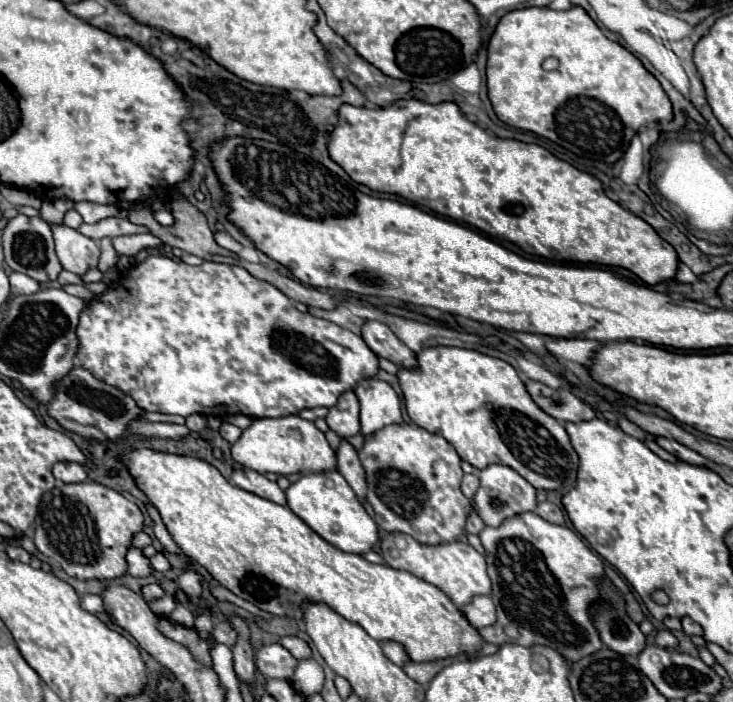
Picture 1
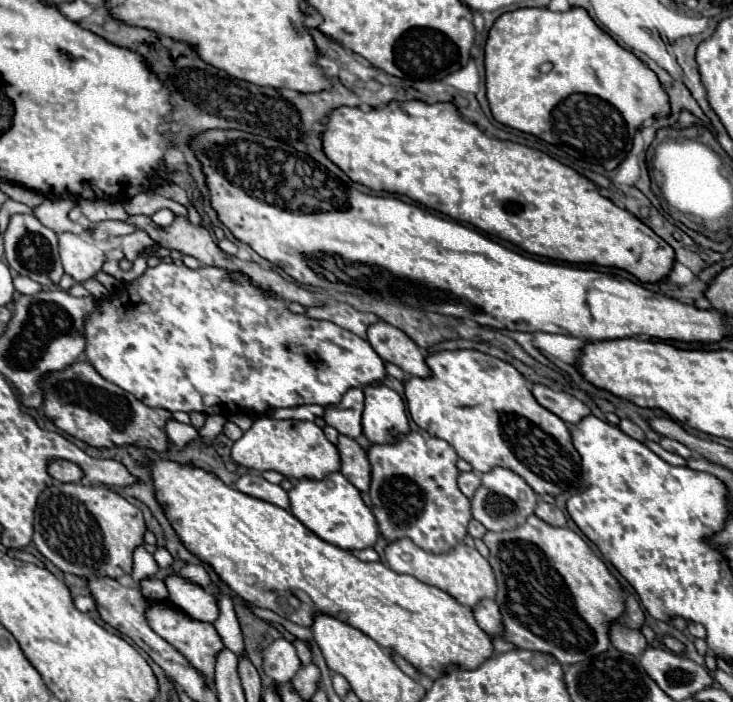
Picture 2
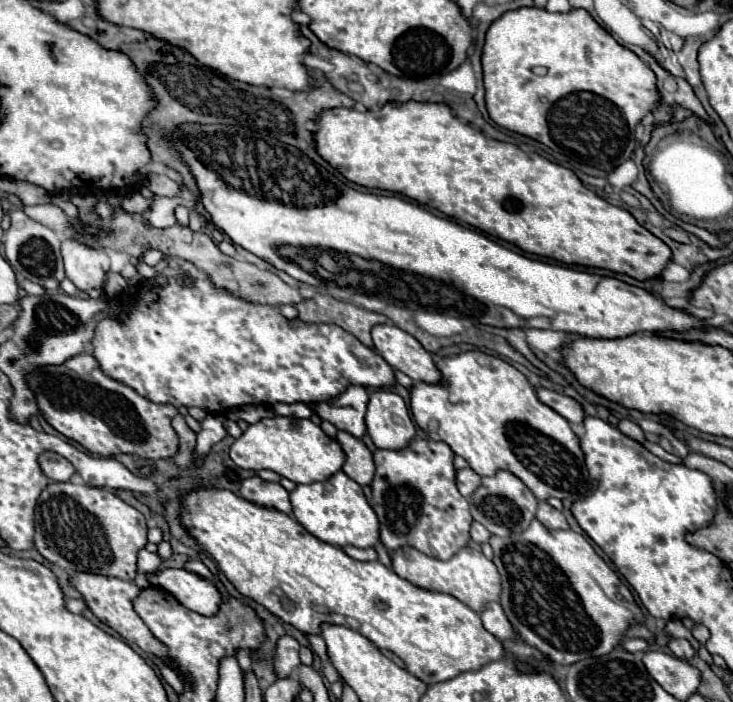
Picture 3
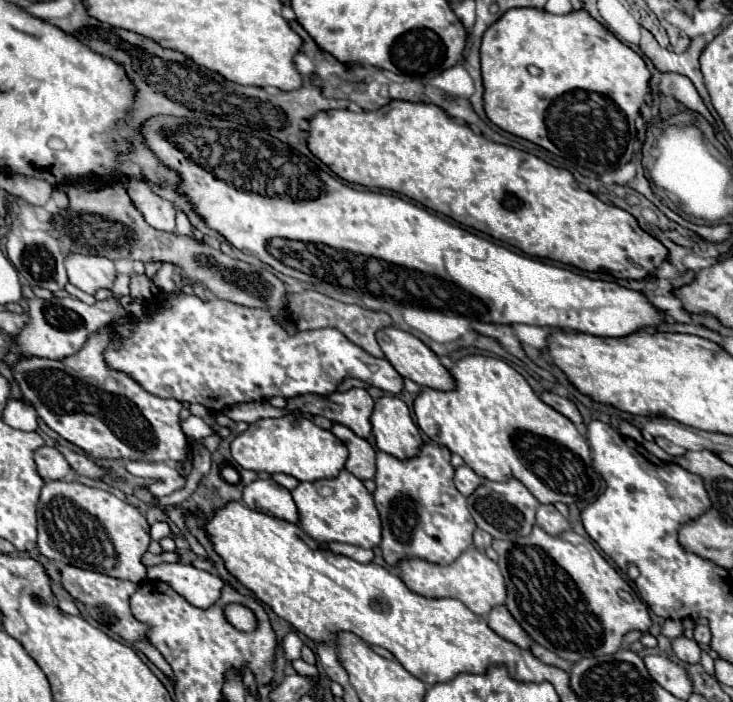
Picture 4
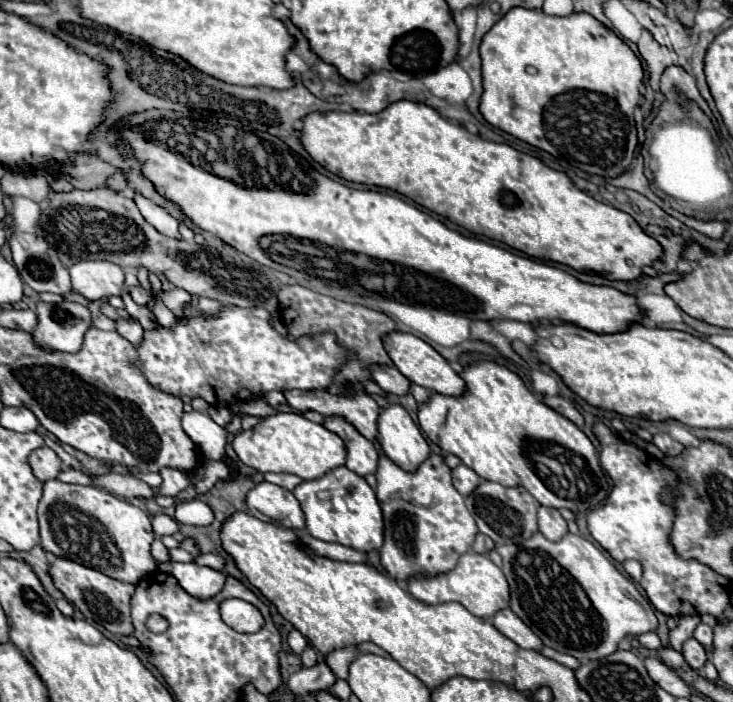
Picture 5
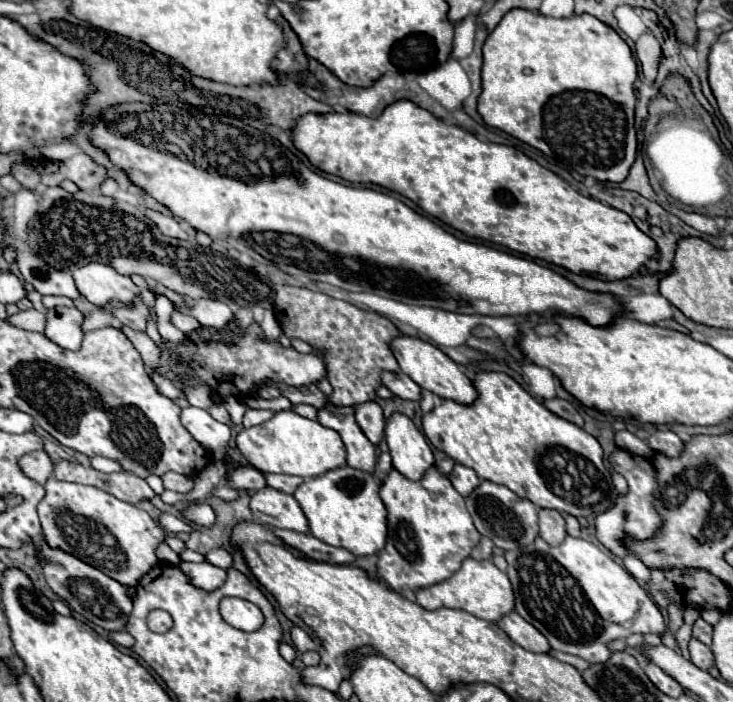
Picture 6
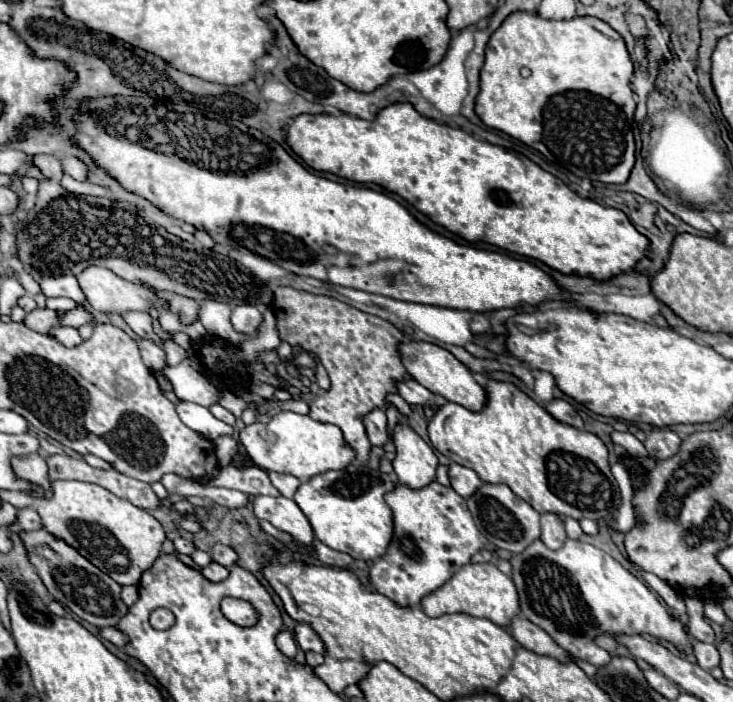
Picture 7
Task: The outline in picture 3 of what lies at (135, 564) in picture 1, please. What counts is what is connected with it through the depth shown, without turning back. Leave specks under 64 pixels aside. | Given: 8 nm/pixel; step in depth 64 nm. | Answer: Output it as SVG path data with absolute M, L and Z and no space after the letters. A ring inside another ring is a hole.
M142 548L142 550L138 552L138 574L136 574L136 578L134 578L134 584L136 584L138 588L146 588L146 586L148 586L146 576L152 574L152 572L156 572L156 570L160 568L160 564L162 564L162 560L160 560L156 554L152 554L152 552L148 552L146 548Z

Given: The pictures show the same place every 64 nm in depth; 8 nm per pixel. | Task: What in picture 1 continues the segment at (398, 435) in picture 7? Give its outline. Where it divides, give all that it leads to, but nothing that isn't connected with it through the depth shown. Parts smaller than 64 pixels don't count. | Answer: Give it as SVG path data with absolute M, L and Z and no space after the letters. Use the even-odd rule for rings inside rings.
M366 378L352 390L360 402L360 428L364 436L370 436L370 432L384 428L386 424L394 424L394 420L402 420L400 400L388 382Z

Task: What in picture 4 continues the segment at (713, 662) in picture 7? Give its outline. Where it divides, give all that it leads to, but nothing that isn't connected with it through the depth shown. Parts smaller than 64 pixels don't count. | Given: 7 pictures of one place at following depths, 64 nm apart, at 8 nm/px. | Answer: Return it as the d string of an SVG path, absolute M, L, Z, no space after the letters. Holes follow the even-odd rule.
M686 636L672 640L672 650L682 662L688 662L688 664L700 662L700 646L694 640L688 640Z

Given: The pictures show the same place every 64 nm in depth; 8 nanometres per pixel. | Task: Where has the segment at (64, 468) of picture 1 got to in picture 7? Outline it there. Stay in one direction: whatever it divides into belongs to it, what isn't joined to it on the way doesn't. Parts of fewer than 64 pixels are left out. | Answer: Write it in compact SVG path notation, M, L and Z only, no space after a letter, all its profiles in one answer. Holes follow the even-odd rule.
M40 454L14 456L12 468L24 480L30 480L30 482L40 484L44 488L48 488L48 484L50 484L50 480L48 480L48 466L46 466L46 460Z

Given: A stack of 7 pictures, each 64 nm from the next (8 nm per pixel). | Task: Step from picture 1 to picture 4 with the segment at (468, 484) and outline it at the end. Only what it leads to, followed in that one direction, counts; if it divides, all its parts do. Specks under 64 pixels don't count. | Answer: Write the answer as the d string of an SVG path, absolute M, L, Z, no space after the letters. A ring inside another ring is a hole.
M460 466L460 468L456 468L454 484L456 484L456 488L460 490L460 494L470 496L470 494L482 484L482 478L480 478L472 468L468 468L468 466Z

